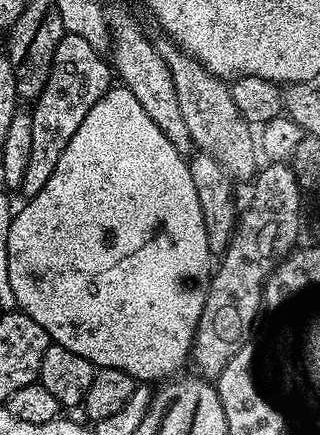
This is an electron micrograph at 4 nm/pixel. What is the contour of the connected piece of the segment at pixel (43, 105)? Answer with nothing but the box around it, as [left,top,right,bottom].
[19,33,114,197]

